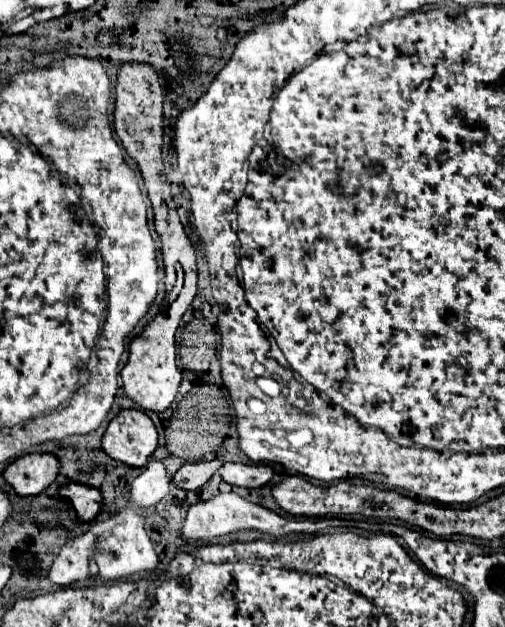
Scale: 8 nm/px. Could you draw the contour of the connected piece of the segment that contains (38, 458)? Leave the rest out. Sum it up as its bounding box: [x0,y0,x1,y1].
[4,454,60,496]

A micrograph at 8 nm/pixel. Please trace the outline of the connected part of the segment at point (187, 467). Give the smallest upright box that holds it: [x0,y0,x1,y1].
[174,460,222,492]

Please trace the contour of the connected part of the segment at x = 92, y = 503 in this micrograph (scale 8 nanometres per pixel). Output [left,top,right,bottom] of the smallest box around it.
[60,482,102,522]

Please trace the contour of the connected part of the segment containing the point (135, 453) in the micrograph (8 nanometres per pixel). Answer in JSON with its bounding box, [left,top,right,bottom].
[102,410,156,466]

